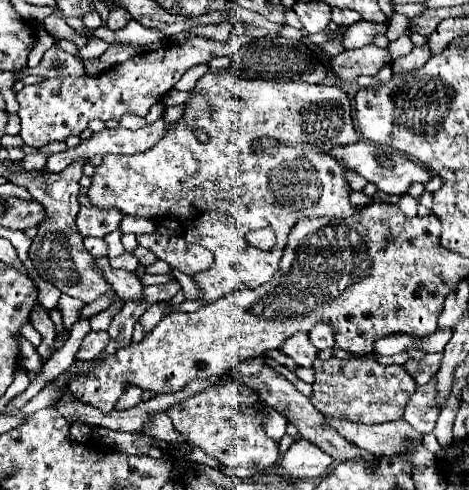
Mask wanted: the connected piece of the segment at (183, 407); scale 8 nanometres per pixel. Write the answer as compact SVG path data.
M232 377L228 379L222 379L218 381L214 387L206 389L204 393L200 395L194 395L190 399L184 399L182 403L176 403L174 407L170 407L166 411L166 415L172 419L176 431L180 431L192 445L200 447L204 453L208 453L210 457L218 459L222 465L228 465L228 467L248 467L248 469L256 469L256 471L266 471L266 469L272 469L280 463L280 451L276 447L276 443L272 439L268 439L264 435L264 429L260 425L260 417L254 417L250 415L252 411L248 411L246 415L238 417L238 407L236 403L256 403L258 397L256 395L244 395L244 393L238 393L238 385L244 385Z

